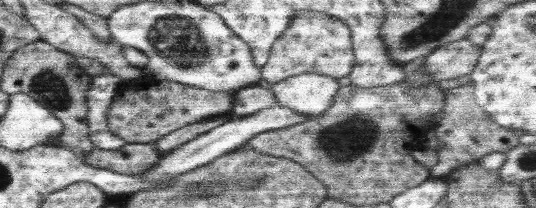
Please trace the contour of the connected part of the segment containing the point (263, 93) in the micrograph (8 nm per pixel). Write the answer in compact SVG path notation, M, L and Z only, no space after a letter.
M255 84L240 88L240 91L235 91L231 103L230 114L239 118L272 107L277 104L277 101L273 90Z

